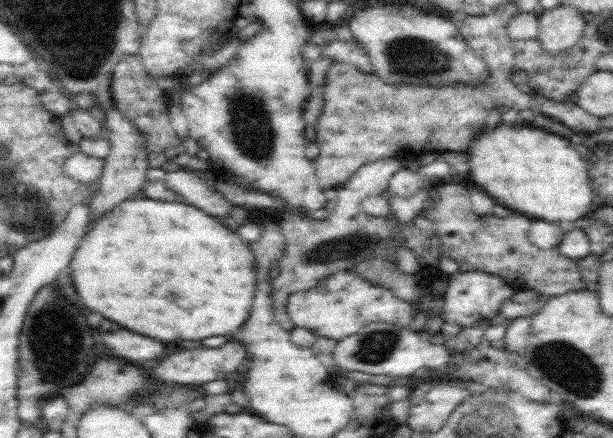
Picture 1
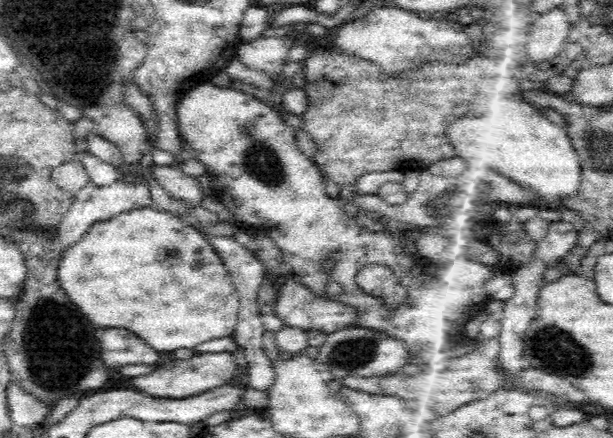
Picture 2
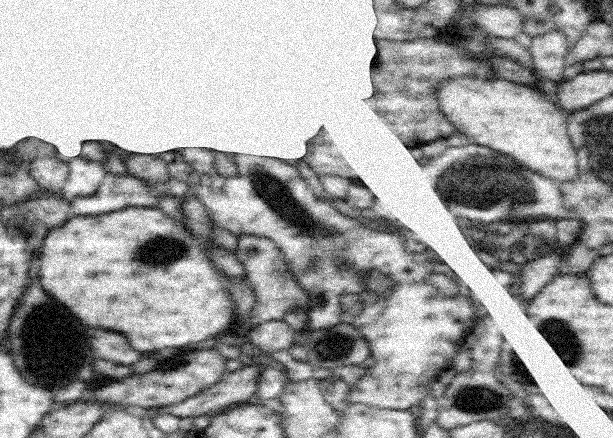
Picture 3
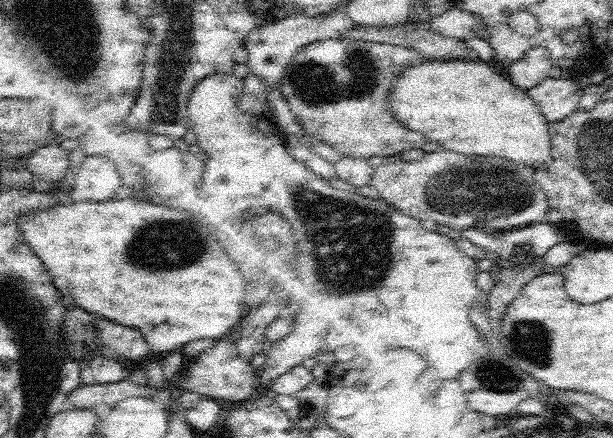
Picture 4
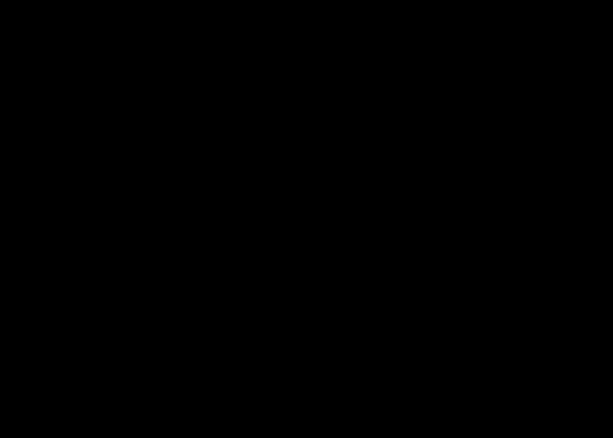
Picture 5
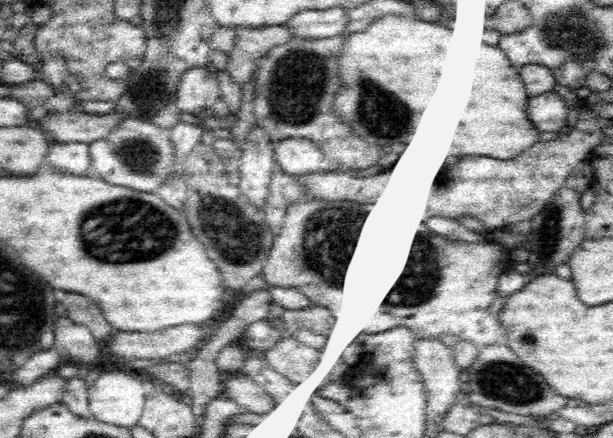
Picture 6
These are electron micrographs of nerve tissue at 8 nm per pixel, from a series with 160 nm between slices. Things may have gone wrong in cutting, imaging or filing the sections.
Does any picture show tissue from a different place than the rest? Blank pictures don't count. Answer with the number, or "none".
none

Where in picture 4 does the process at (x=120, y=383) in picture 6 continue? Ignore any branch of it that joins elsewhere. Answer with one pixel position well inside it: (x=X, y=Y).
(x=137, y=428)

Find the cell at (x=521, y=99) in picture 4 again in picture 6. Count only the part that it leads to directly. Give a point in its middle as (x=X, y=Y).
(x=405, y=80)

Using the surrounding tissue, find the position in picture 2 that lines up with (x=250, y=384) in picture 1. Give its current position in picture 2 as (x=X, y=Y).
(x=248, y=393)

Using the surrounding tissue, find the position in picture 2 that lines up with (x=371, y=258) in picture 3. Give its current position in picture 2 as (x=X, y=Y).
(x=379, y=258)

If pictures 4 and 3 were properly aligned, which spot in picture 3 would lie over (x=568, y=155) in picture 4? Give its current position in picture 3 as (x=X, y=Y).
(x=582, y=151)

